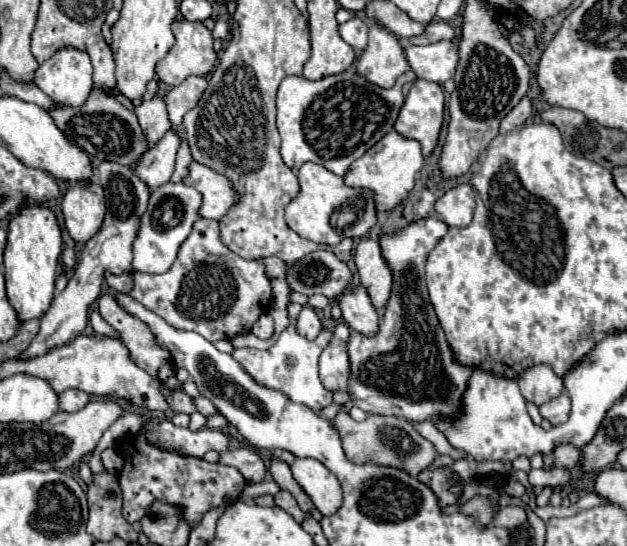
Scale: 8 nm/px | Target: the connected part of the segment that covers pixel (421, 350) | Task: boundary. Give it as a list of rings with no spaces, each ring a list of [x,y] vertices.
[[[426,217],[410,223],[406,229],[380,237],[382,253],[394,273],[392,297],[380,321],[376,337],[350,333],[350,383],[348,395],[356,407],[366,413],[394,415],[408,421],[456,419],[462,411],[462,395],[472,375],[472,367],[460,365],[446,341],[434,307],[428,299],[424,265],[428,253],[446,235],[448,225],[438,217]]]

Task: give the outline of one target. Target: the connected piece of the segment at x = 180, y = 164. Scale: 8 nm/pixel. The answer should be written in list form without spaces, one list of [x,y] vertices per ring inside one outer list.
[[[180,133],[180,149],[178,149],[178,155],[176,155],[176,171],[174,171],[174,179],[176,181],[182,181],[186,175],[188,175],[188,167],[192,163],[192,155],[190,155],[190,149],[188,149],[188,143],[186,139],[182,137]]]

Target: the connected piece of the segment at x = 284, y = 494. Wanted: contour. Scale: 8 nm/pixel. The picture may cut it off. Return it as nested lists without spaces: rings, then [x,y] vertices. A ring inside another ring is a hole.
[[[280,491],[274,499],[276,499],[276,505],[278,505],[278,507],[282,507],[284,511],[288,511],[288,513],[298,521],[298,523],[302,523],[302,521],[304,521],[304,517],[306,517],[306,515],[304,515],[304,511],[298,507],[296,499],[294,499],[288,491]]]

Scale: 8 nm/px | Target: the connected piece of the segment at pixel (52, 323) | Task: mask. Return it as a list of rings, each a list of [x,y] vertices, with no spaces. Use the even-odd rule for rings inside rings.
[[[102,163],[98,167],[98,171],[100,171],[98,181],[106,191],[106,207],[108,207],[104,223],[102,223],[100,231],[90,241],[86,241],[84,249],[80,251],[80,259],[72,271],[72,277],[68,279],[66,289],[54,297],[52,307],[42,317],[38,335],[32,339],[30,347],[26,351],[22,351],[22,355],[18,355],[16,359],[24,361],[24,359],[38,357],[38,355],[46,355],[46,351],[74,341],[88,325],[88,315],[90,315],[92,305],[100,297],[104,275],[106,273],[118,275],[118,273],[132,271],[132,243],[136,239],[140,219],[146,211],[150,189],[146,187],[146,183],[142,183],[134,175],[132,167],[124,167],[124,165],[116,165],[116,163]]]

